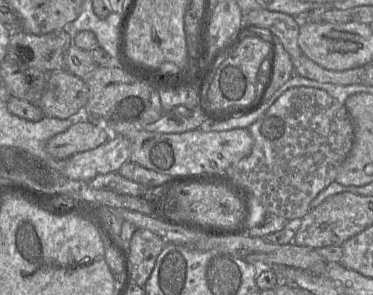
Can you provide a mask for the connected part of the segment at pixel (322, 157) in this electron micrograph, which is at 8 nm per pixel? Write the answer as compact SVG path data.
M306 86L285 91L248 127L248 131L254 140L251 153L232 164L226 174L244 189L249 198L257 198L268 214L277 215L287 221L302 219L309 213L311 201L335 181L338 169L350 153L354 142L354 125L345 105L324 90Z

